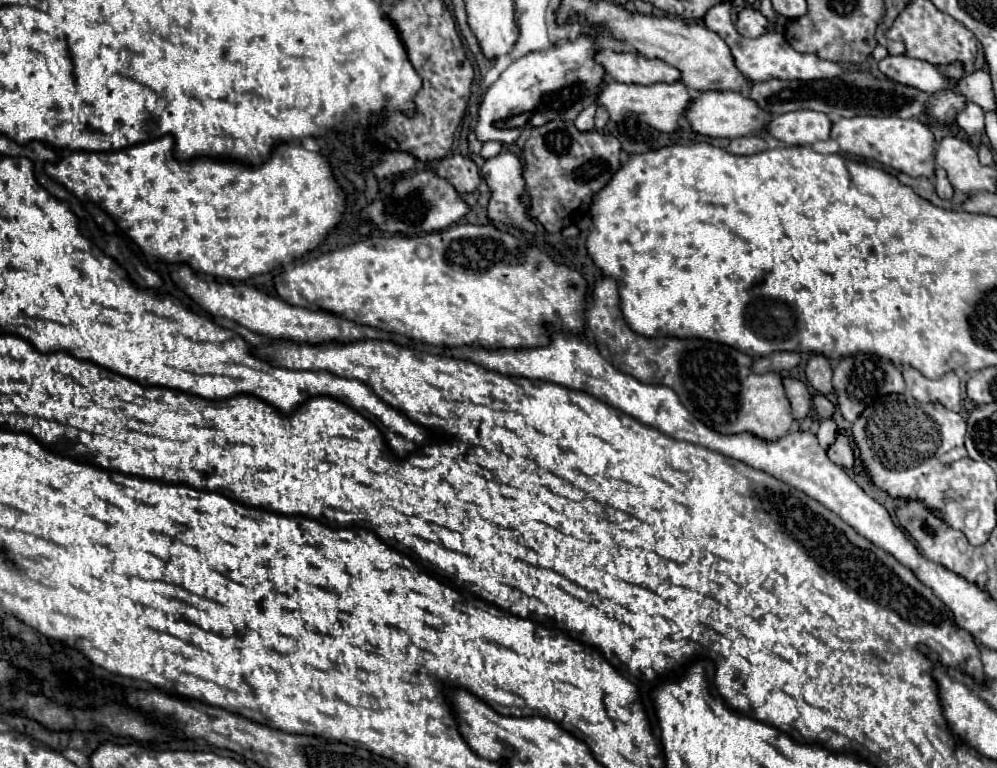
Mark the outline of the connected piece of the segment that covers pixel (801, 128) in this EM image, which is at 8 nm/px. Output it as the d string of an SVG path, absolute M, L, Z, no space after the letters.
M798 110L774 116L766 124L766 134L784 142L786 146L804 146L830 136L830 120L822 112Z

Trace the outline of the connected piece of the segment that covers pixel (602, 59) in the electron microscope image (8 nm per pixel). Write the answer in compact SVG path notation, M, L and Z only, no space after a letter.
M602 48L594 54L594 60L618 82L624 84L656 84L676 82L680 72L662 60L646 60L638 52L614 52Z

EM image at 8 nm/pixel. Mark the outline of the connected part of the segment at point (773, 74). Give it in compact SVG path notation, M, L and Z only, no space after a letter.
M730 2L710 8L710 12L704 16L704 24L708 28L720 28L720 38L730 46L736 68L744 74L746 80L750 80L750 82L764 82L770 78L778 78L778 80L832 80L832 78L838 78L844 74L844 68L836 62L822 60L816 54L800 54L794 48L790 48L790 44L786 44L786 40L784 40L784 35L776 32L774 27L768 28L768 32L758 38L740 36L730 20L730 8L732 8Z

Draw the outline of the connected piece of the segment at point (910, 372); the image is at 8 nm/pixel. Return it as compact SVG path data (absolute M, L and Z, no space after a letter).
M904 368L902 374L904 374L904 380L906 380L908 392L918 402L938 402L952 412L960 412L962 390L960 390L960 380L954 372L948 372L938 380L930 380L914 368L908 368L908 370Z

